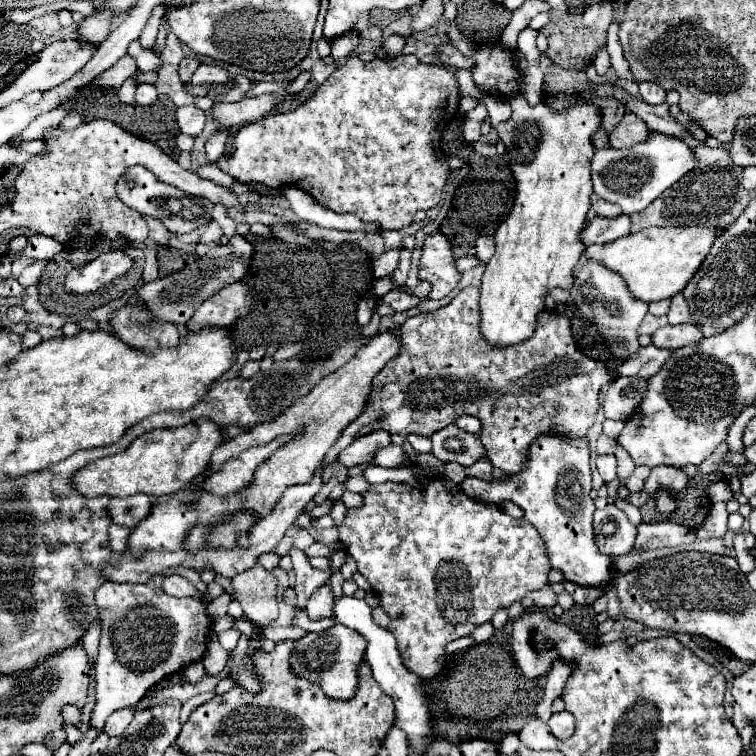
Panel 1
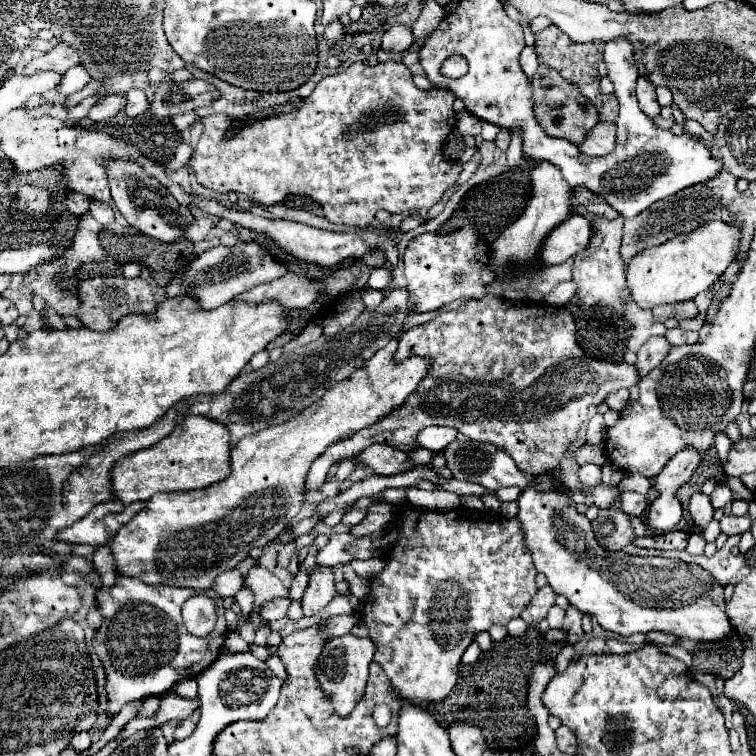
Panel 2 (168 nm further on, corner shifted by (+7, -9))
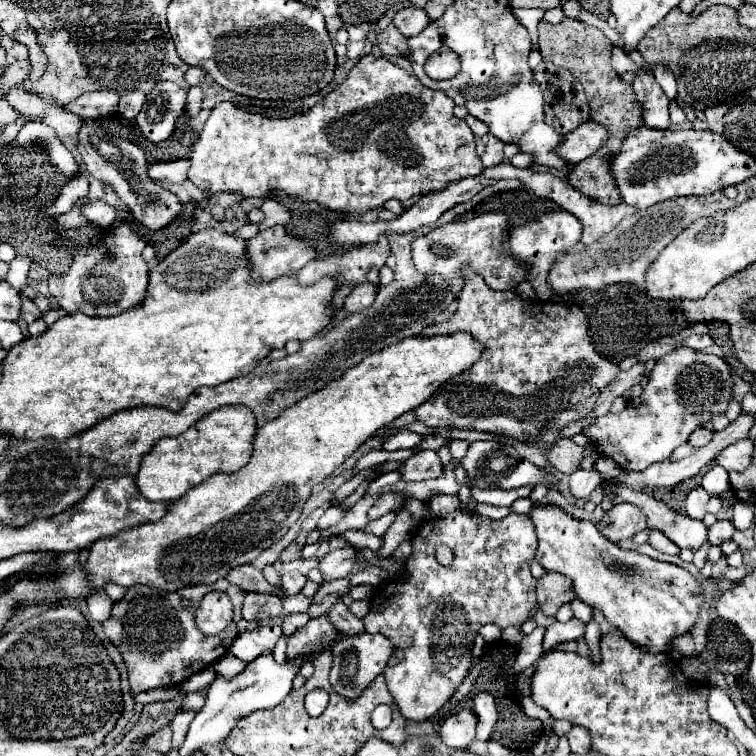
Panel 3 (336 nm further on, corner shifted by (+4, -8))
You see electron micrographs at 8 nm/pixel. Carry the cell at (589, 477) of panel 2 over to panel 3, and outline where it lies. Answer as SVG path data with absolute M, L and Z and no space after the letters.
M578 469L570 475L570 491L576 499L588 497L600 485L600 473L594 469Z

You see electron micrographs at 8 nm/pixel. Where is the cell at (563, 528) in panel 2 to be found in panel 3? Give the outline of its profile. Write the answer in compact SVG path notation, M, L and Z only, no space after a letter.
M534 505L528 515L538 533L536 561L546 571L568 577L576 597L602 611L604 619L632 643L650 651L668 651L670 639L684 635L696 623L704 593L688 569L620 549L604 539L592 521L576 519L558 505Z

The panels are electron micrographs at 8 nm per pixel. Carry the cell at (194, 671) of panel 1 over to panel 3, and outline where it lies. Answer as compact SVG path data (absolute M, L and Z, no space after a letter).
M180 709L180 715L176 715L176 717L172 719L170 725L172 725L172 731L174 731L174 737L172 737L172 747L174 747L174 749L178 749L180 743L184 741L184 735L186 735L188 725L190 725L190 721L194 719L194 715L196 715L196 711Z

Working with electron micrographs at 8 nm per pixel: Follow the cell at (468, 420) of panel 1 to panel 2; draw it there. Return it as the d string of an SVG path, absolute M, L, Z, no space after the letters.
M429 426L423 432L417 434L417 444L421 448L433 450L433 452L441 452L445 450L455 438L457 438L457 430L455 428L445 428L445 426Z

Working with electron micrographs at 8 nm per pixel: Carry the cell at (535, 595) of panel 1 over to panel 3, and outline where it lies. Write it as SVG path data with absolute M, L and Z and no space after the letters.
M546 573L536 587L538 593L538 611L544 615L554 615L556 609L564 603L570 603L576 595L572 595L572 585L562 575Z

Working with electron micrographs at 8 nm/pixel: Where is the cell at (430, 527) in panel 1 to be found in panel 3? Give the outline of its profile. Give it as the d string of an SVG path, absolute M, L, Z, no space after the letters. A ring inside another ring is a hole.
M456 509L446 519L423 522L413 535L412 547L414 551L404 563L404 575L386 583L386 591L376 591L362 621L368 633L380 633L394 645L394 655L386 663L384 677L398 709L406 719L424 721L434 717L464 681L472 659L470 649L480 627L486 623L494 623L500 629L522 625L536 607L536 579L530 573L530 563L536 555L538 537L528 515L510 513L500 521L492 521L476 511ZM440 545L448 545L454 553L448 567L436 559L436 547Z

